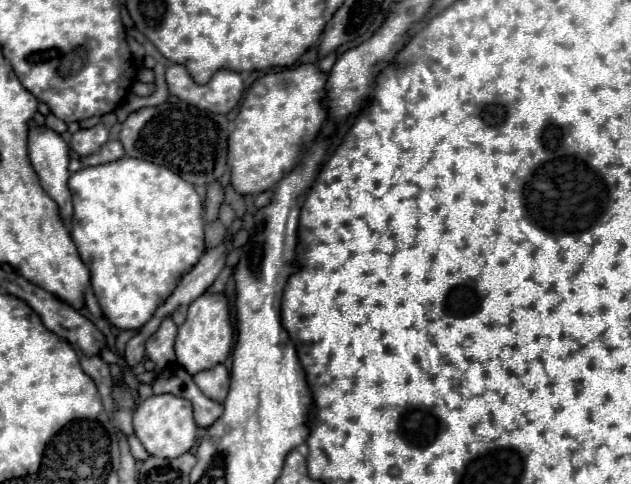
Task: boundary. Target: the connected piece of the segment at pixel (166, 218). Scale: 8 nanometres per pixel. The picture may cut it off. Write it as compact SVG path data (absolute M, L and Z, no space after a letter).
M124 156L120 160L108 162L108 164L100 164L100 166L92 166L92 168L82 168L80 172L74 172L68 180L68 188L72 192L72 202L74 202L74 214L72 214L72 240L84 260L84 264L90 268L92 272L92 290L98 298L98 304L102 308L102 312L106 314L106 318L120 330L138 330L142 328L156 312L156 308L160 304L164 304L164 300L174 292L176 284L180 282L180 278L192 270L200 256L204 254L204 206L202 200L198 196L198 192L194 190L192 184L188 184L186 180L180 180L180 176L176 176L172 170L168 168L160 168L152 162L146 160L136 160L130 156Z

